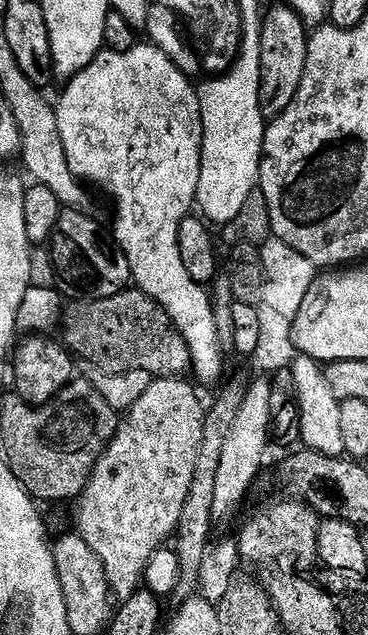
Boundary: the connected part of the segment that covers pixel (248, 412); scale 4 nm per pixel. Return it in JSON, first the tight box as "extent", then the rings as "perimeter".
{"extent":[212,382,271,522],"perimeter":[[[258,382],[246,392],[244,405],[236,416],[235,425],[224,442],[220,456],[219,469],[216,472],[215,499],[212,502],[214,522],[228,521],[238,510],[244,496],[255,482],[266,456],[268,442],[271,441],[270,418],[271,388],[269,383]]]}

